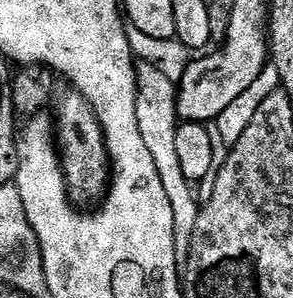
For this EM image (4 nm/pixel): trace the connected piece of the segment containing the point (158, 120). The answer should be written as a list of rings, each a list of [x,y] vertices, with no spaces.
[[[136,60],[135,63],[135,106],[137,107],[137,128],[141,131],[141,140],[145,143],[149,155],[153,155],[153,164],[157,166],[157,175],[161,175],[161,187],[165,187],[165,195],[173,207],[173,235],[175,236],[175,260],[186,262],[189,247],[193,239],[193,227],[197,227],[197,215],[201,208],[191,194],[192,182],[185,179],[181,172],[181,162],[177,155],[177,131],[180,127],[177,111],[176,82],[166,75],[161,75],[153,63]]]

